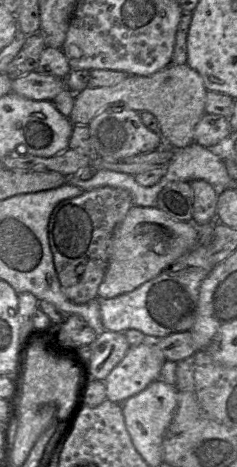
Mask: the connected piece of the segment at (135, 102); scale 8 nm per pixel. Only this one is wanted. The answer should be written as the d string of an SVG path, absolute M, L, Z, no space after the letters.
M170 64L148 76L127 76L120 83L108 87L87 87L74 94L74 106L68 119L74 125L88 125L101 111L109 107L123 107L136 112L152 113L160 126L160 135L169 148L181 149L194 141L194 128L206 113L207 89L197 71L189 65Z

